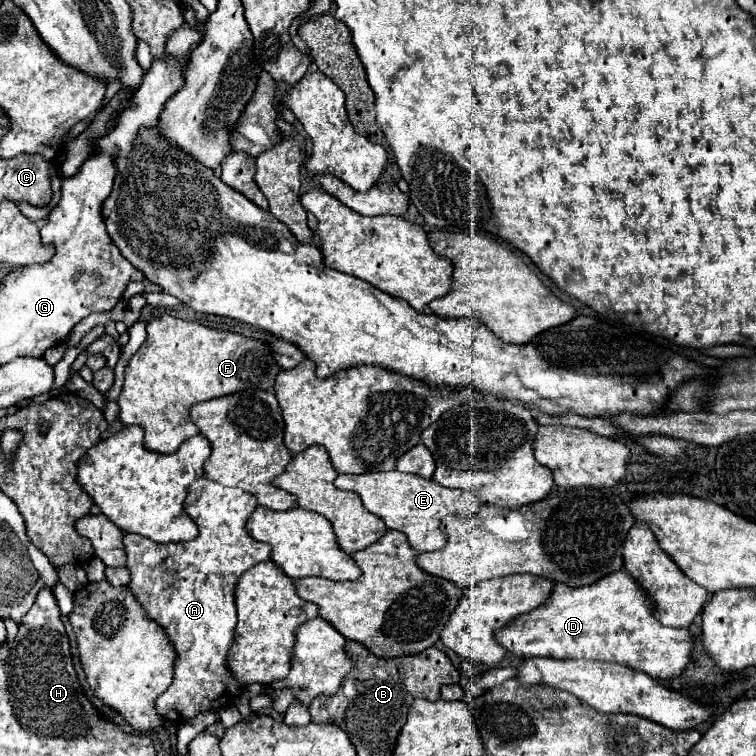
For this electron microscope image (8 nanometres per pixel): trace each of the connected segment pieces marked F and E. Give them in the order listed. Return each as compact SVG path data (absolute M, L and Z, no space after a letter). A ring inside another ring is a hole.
M161 316L147 324L147 340L125 368L125 386L119 396L119 418L125 426L139 424L145 428L145 446L153 452L177 452L179 444L197 434L197 426L189 420L189 408L209 398L221 398L241 390L273 390L275 378L283 368L273 360L269 342L249 338L235 332L215 330L197 322L173 316Z
M371 472L371 474L339 474L335 478L335 486L339 490L353 490L361 496L363 506L383 518L389 530L401 530L409 536L409 544L417 552L431 552L445 546L445 532L441 532L441 520L447 514L459 514L459 516L475 516L475 512L481 506L481 500L473 496L471 492L465 492L461 488L445 488L437 484L431 478L417 478L415 474L405 472Z

